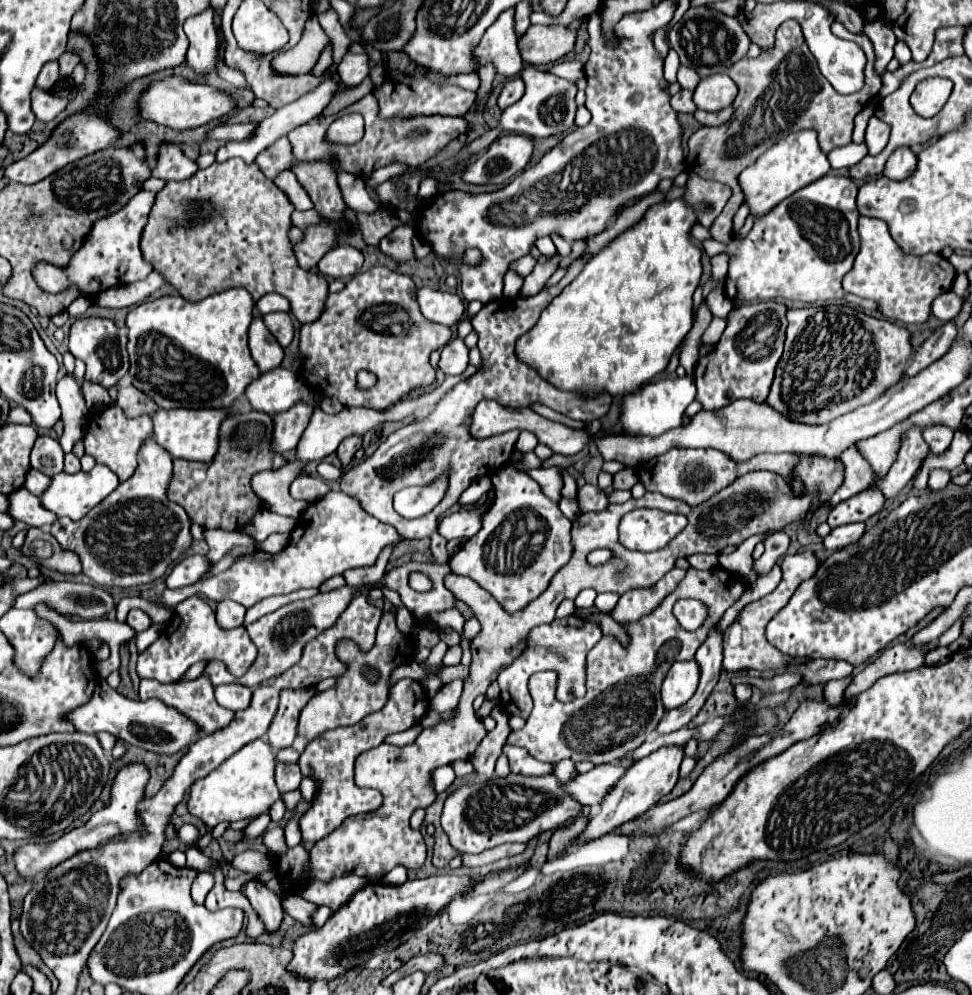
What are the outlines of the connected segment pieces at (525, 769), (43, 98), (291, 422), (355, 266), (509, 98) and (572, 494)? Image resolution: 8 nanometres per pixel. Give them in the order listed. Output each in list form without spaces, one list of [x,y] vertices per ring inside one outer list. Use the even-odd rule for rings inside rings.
[[[510,760],[510,770],[520,776],[546,776],[554,772],[554,766],[538,760]]]
[[[36,85],[32,90],[32,112],[36,114],[36,118],[40,118],[42,122],[52,120],[58,112],[62,112],[66,108],[68,98],[58,98],[52,96],[50,92],[40,90]]]
[[[296,404],[296,408],[290,408],[286,412],[278,412],[274,418],[274,448],[276,452],[286,452],[296,448],[300,442],[300,436],[304,434],[308,422],[312,416],[312,408],[306,404]]]
[[[338,244],[318,262],[318,270],[328,278],[350,278],[362,268],[362,262],[364,256],[358,248]]]
[[[522,78],[508,80],[506,86],[504,86],[504,90],[502,90],[502,94],[500,94],[500,98],[498,98],[500,110],[504,110],[504,108],[512,106],[514,102],[518,102],[522,98],[522,94],[524,94],[524,82],[522,82]]]
[[[564,470],[564,488],[562,488],[562,496],[570,498],[570,500],[576,500],[576,496],[578,496],[578,486],[576,486],[574,478],[566,474],[566,470]]]

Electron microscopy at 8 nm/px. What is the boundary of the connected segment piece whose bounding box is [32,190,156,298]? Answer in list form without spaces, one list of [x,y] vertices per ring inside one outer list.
[[[140,190],[126,206],[122,206],[118,212],[100,218],[90,228],[84,244],[72,254],[70,262],[66,266],[52,266],[50,262],[36,262],[32,268],[32,276],[36,284],[44,292],[64,292],[68,288],[78,288],[82,296],[96,296],[112,286],[128,284],[136,280],[144,280],[152,266],[142,260],[140,252],[140,232],[144,228],[144,220],[148,218],[148,212],[152,208],[154,192]]]

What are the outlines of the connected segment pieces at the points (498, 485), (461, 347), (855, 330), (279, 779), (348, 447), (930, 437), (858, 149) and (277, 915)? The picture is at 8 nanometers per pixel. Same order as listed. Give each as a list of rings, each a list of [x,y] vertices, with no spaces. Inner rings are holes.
[[[512,464],[500,468],[500,472],[492,476],[492,484],[496,498],[482,516],[480,532],[450,558],[450,568],[488,590],[504,610],[516,612],[540,596],[556,570],[570,560],[572,524],[560,508],[542,494],[540,484],[528,474],[514,470]]]
[[[454,338],[450,340],[444,348],[442,348],[442,358],[438,362],[440,370],[444,374],[452,374],[452,376],[460,376],[466,368],[468,368],[468,348],[464,344],[462,338]]]
[[[850,306],[788,310],[784,354],[766,402],[796,422],[830,422],[880,398],[904,376],[912,352],[910,332],[904,326],[872,318]]]
[[[276,764],[276,786],[282,794],[298,790],[300,780],[302,780],[302,774],[298,764]]]
[[[350,436],[348,440],[344,440],[344,444],[338,446],[336,454],[338,454],[338,460],[340,460],[342,468],[350,466],[350,462],[352,462],[352,458],[354,458],[354,454],[360,446],[362,446],[362,438],[358,438],[358,436]]]
[[[932,426],[932,428],[926,428],[922,432],[922,436],[924,436],[924,440],[926,440],[928,448],[930,448],[930,454],[936,454],[936,456],[946,452],[946,448],[952,442],[952,434],[954,432],[944,428],[944,426]]]
[[[848,144],[844,148],[836,148],[832,154],[828,154],[830,166],[832,168],[850,168],[854,164],[858,164],[864,156],[866,156],[868,148],[866,144]]]
[[[248,882],[242,892],[248,896],[252,908],[256,910],[258,918],[264,924],[266,934],[276,934],[280,930],[284,910],[282,910],[282,900],[274,894],[268,892],[268,888],[262,888],[260,882]]]

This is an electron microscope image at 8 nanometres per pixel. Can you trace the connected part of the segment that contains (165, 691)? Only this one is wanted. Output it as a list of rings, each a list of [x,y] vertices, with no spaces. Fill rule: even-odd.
[[[206,676],[188,680],[188,682],[178,682],[178,684],[162,684],[158,680],[142,680],[140,682],[140,700],[146,701],[148,698],[160,698],[166,704],[172,704],[174,708],[184,712],[186,716],[192,716],[192,720],[196,720],[196,724],[200,724],[200,728],[204,728],[204,734],[218,732],[234,720],[234,712],[228,708],[222,708],[216,702],[214,688],[212,688],[212,684],[208,684]]]

